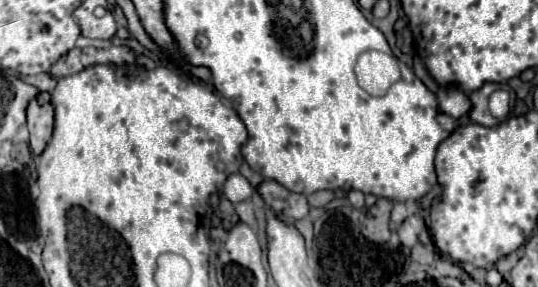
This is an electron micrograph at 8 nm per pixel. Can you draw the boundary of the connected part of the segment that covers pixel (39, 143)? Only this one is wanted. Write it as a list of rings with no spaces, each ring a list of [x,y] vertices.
[[[39,93],[27,107],[27,127],[31,133],[31,151],[41,155],[53,133],[53,105],[49,93]]]

